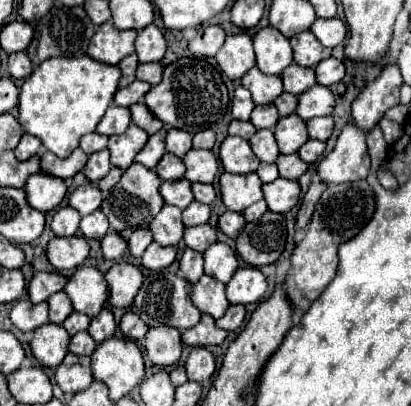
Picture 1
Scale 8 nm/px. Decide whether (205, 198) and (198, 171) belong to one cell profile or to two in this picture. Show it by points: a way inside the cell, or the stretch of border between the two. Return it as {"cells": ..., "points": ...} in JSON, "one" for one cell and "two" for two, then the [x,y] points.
{"cells":"two","points":[[191,183],[212,183]]}

